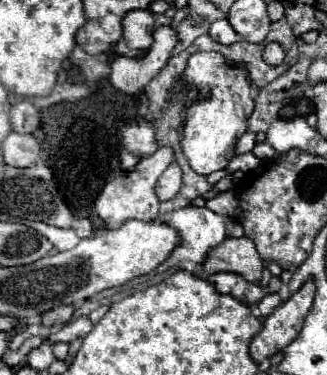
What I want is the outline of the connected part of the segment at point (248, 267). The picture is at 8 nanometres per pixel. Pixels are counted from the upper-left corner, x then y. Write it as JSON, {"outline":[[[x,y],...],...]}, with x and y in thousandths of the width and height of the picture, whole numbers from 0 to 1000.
{"outline":[[[691,635],[642,688],[624,699],[630,731],[661,725],[716,725],[746,736],[758,752],[789,752],[801,741],[807,699],[783,672],[783,656],[765,635]]]}

